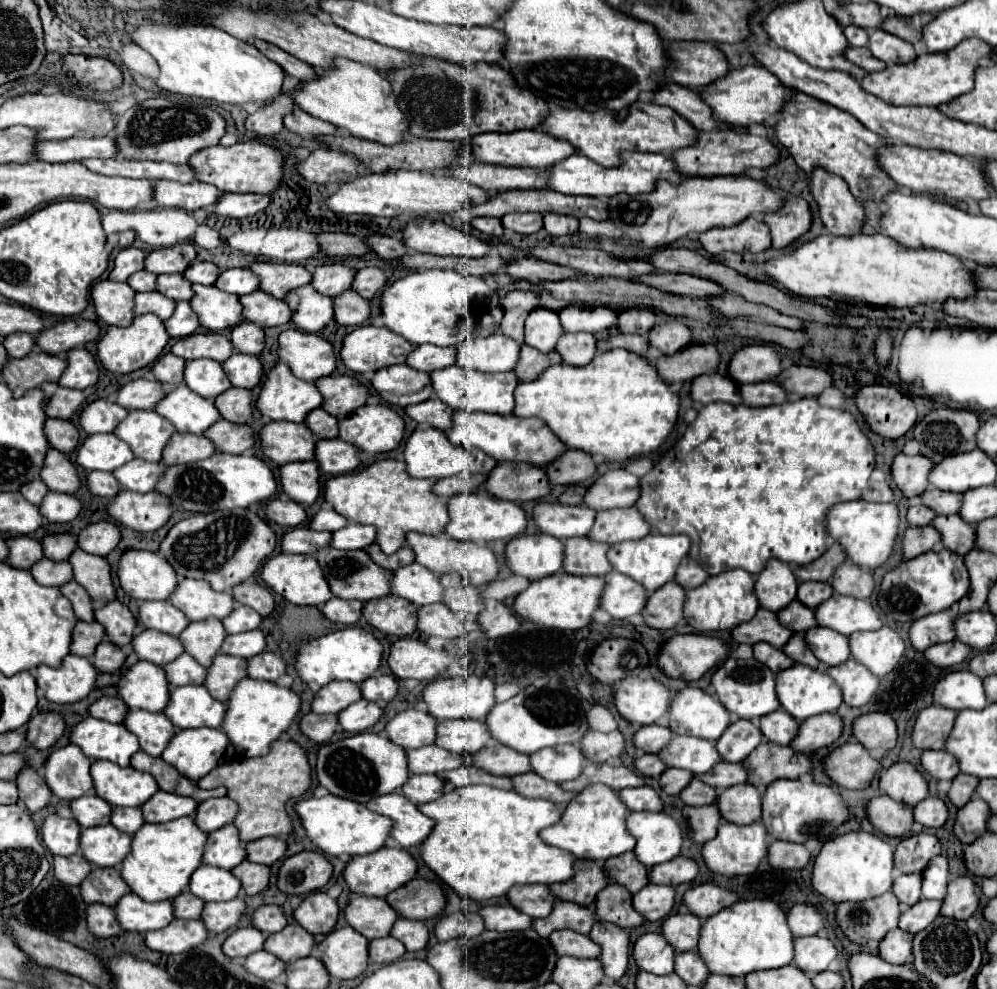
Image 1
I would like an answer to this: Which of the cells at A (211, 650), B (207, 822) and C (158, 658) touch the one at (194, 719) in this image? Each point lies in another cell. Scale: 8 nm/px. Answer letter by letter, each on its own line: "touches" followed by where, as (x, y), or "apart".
A: apart
B: apart
C: apart

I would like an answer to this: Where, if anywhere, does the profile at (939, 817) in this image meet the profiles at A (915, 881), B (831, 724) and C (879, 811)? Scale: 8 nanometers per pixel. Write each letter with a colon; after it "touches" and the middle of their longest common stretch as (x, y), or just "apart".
A: apart
B: apart
C: touches (913, 816)

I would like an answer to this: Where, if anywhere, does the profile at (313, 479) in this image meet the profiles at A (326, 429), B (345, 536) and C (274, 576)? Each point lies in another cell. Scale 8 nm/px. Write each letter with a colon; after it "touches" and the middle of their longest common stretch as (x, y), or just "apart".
A: apart
B: apart
C: apart

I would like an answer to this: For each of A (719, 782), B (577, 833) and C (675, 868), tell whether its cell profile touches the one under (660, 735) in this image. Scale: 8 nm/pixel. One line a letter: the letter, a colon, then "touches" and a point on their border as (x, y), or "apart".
A: apart
B: apart
C: apart

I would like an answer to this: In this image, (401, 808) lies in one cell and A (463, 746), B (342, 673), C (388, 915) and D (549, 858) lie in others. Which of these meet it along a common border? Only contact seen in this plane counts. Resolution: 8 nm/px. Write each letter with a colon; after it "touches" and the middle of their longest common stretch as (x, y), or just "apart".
A: apart
B: apart
C: apart
D: touches (431, 819)

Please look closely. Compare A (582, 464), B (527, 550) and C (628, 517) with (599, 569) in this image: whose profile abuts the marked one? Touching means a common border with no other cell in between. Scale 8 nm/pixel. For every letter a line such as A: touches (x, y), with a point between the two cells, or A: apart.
A: apart
B: touches (564, 555)
C: touches (598, 541)

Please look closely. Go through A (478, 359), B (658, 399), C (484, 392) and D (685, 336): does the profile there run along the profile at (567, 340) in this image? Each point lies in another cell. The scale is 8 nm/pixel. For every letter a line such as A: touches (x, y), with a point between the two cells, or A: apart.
A: apart
B: touches (580, 365)
C: apart
D: apart

